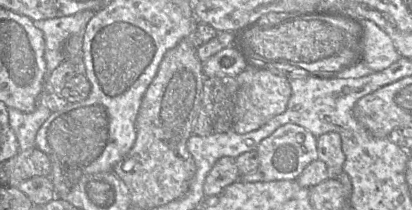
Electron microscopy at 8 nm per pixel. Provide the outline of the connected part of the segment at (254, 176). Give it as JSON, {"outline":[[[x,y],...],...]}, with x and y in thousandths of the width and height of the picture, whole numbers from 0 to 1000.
{"outline":[[[692,590],[667,619],[626,690],[629,790],[624,810],[583,843],[590,867],[658,867],[718,857],[735,810],[772,757],[769,657],[721,590]]]}

